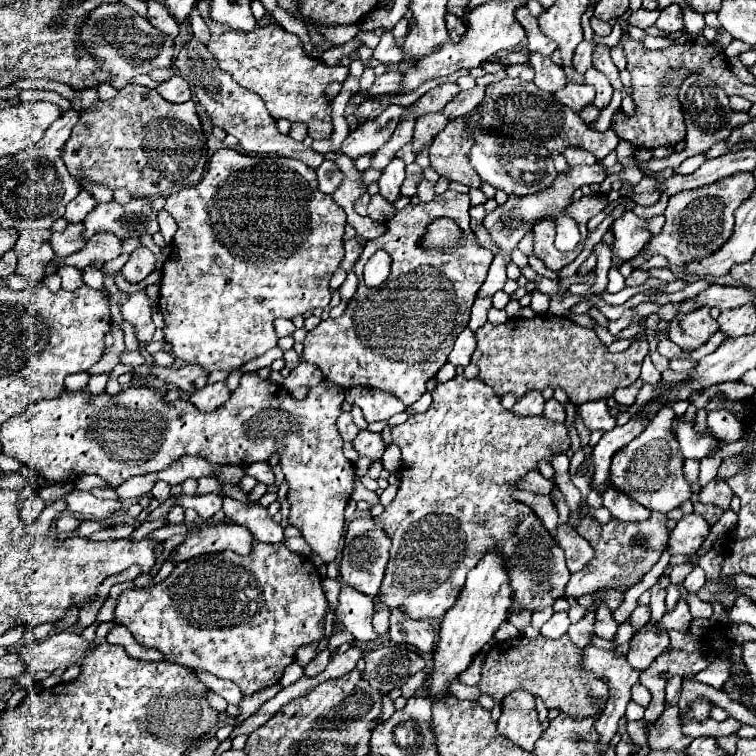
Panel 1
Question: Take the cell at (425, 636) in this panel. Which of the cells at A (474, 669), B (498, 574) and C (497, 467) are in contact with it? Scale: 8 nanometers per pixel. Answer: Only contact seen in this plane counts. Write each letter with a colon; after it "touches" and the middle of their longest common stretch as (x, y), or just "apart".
A: apart
B: touches (436, 645)
C: touches (408, 616)

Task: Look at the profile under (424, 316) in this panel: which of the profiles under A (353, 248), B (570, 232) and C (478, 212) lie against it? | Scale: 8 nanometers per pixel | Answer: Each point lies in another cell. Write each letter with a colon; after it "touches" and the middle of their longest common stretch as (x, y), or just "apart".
A: touches (359, 257)
B: touches (486, 276)
C: touches (471, 227)

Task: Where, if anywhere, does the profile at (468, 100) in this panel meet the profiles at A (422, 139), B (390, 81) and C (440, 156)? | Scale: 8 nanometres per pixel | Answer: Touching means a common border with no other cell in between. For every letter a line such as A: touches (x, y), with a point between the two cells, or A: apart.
A: touches (445, 115)
B: apart
C: touches (458, 117)

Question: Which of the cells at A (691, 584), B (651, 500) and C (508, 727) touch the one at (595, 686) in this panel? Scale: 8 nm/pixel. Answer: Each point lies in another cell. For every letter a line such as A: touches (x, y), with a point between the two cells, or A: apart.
A: apart
B: apart
C: touches (519, 689)

